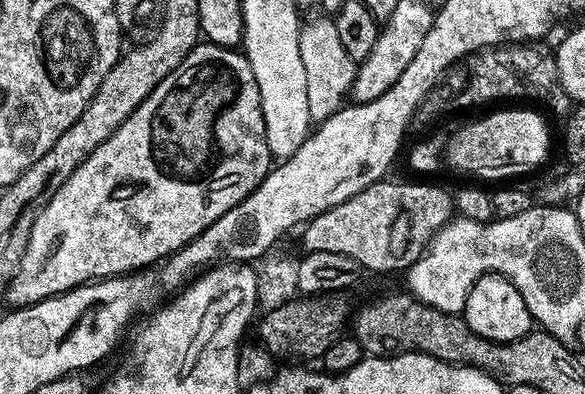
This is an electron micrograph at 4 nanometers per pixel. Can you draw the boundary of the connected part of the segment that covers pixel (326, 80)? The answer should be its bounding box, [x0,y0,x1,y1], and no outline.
[299,18,359,122]

